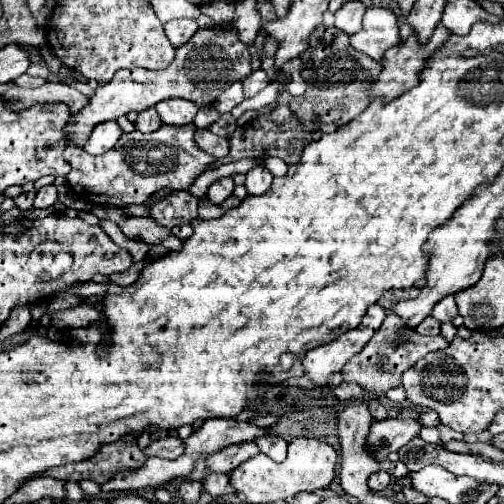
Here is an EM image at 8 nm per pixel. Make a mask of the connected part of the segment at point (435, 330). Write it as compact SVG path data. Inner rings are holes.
M428 316L428 318L416 328L416 332L418 332L418 334L440 334L440 324L438 324L432 316Z

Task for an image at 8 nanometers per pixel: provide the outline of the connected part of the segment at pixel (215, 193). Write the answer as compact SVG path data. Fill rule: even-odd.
M220 178L220 180L216 180L216 182L208 188L206 198L208 198L210 202L214 202L214 204L222 204L228 196L232 196L234 186L236 186L236 184L234 184L232 178Z

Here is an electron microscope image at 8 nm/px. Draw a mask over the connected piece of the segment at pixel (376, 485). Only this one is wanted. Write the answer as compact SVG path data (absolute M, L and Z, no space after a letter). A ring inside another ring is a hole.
M386 470L376 472L376 474L370 476L370 480L368 480L368 486L370 486L374 492L382 492L382 490L386 490L388 484L390 484L390 474L388 474Z

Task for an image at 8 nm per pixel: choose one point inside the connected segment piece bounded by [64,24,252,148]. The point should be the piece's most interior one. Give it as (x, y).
(214, 58)

